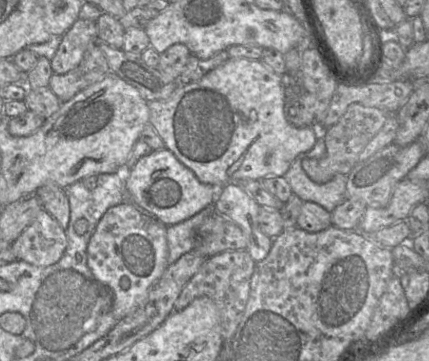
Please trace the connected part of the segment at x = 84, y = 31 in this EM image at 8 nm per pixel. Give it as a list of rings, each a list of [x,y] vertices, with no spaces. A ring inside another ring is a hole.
[[[78,18],[67,30],[51,60],[55,74],[66,74],[74,70],[82,61],[90,42],[97,38],[96,21]]]

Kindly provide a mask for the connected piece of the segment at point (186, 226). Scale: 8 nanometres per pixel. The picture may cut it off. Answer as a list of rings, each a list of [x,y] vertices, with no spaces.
[[[214,205],[207,206],[194,216],[167,227],[168,264],[194,249],[198,227],[214,212]]]

